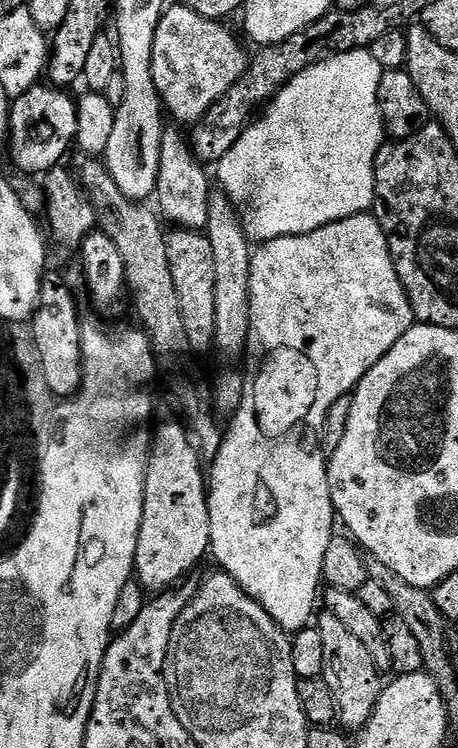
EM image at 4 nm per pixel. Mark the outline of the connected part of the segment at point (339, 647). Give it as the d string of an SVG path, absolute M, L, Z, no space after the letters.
M324 610L319 613L318 627L322 634L322 679L326 686L330 686L330 694L334 694L339 727L344 730L364 728L382 691L382 669L374 662L374 658L370 658L366 646L362 646L362 642L358 642L358 638L354 638L350 629L340 619L334 618L332 612Z

